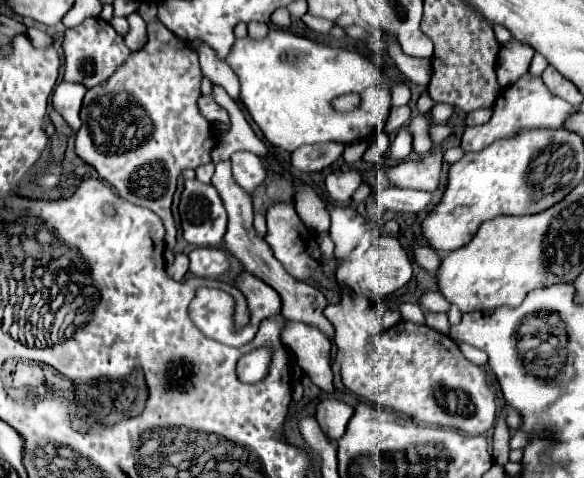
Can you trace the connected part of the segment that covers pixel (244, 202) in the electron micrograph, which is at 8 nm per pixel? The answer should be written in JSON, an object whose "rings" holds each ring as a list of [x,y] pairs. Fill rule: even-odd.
{"rings":[[[222,161],[222,163],[216,165],[216,173],[212,177],[212,185],[218,189],[218,193],[220,193],[222,201],[224,201],[224,207],[228,211],[228,231],[224,235],[224,243],[226,243],[226,249],[230,251],[230,255],[236,257],[244,265],[244,269],[248,273],[256,275],[260,281],[272,285],[272,289],[278,291],[278,295],[282,297],[282,305],[284,305],[282,307],[282,315],[284,317],[294,319],[294,321],[304,321],[304,323],[314,325],[314,327],[320,327],[320,331],[324,331],[326,335],[334,337],[332,323],[322,315],[322,309],[328,305],[324,293],[320,289],[316,289],[316,287],[310,287],[304,281],[294,279],[282,267],[282,263],[274,257],[270,245],[256,237],[256,231],[254,231],[254,225],[252,225],[252,219],[254,219],[252,197],[246,191],[242,191],[242,187],[234,181],[232,171],[230,171],[230,161]]]}

